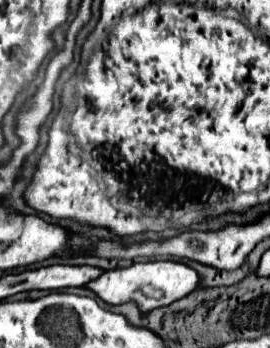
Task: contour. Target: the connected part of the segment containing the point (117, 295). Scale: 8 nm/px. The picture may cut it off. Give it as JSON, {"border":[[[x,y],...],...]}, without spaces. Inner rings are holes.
{"border":[[[155,260],[145,264],[133,264],[129,268],[109,270],[101,274],[97,280],[89,282],[87,288],[91,288],[107,304],[117,306],[125,302],[135,302],[141,312],[151,312],[153,308],[169,306],[171,302],[187,296],[189,292],[197,290],[199,284],[201,284],[201,278],[191,266],[183,262],[173,262],[173,260]]]}

